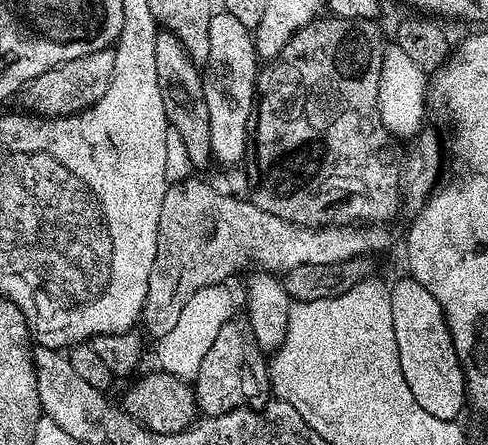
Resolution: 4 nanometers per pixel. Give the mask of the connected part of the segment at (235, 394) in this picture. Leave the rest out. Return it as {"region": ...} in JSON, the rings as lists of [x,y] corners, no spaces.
{"region":[[[231,316],[220,327],[212,347],[204,355],[198,376],[193,378],[192,388],[199,410],[208,417],[219,417],[243,407],[259,410],[266,406],[271,392],[268,357],[256,343],[256,335],[245,316]]]}

